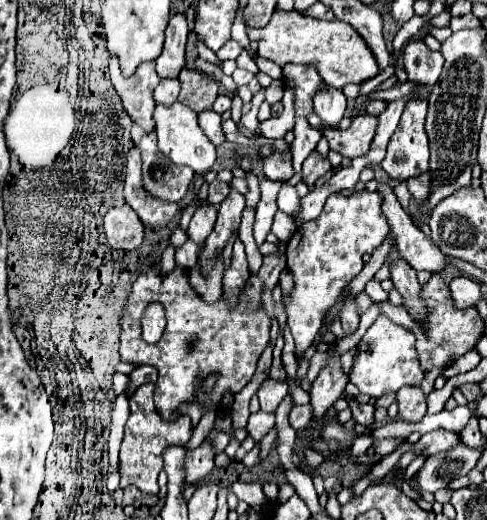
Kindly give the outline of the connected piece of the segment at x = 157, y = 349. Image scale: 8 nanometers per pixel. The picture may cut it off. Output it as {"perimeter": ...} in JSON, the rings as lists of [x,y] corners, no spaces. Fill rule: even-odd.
{"perimeter":[[[159,264],[147,266],[143,274],[135,280],[125,312],[121,316],[121,334],[119,334],[119,358],[129,364],[149,364],[157,368],[155,382],[155,406],[163,420],[177,420],[183,416],[181,406],[185,402],[197,402],[203,408],[203,414],[209,410],[223,412],[221,400],[229,392],[235,396],[251,378],[257,368],[257,360],[263,350],[269,346],[269,316],[263,308],[249,310],[249,296],[245,290],[239,294],[239,304],[229,306],[225,296],[215,304],[201,300],[201,296],[191,288],[187,268],[175,266],[171,272],[163,274]],[[159,302],[165,308],[167,326],[157,344],[141,342],[141,316],[147,304]],[[191,340],[193,348],[183,348]],[[209,374],[217,374],[213,390],[203,388],[203,380]]]}

